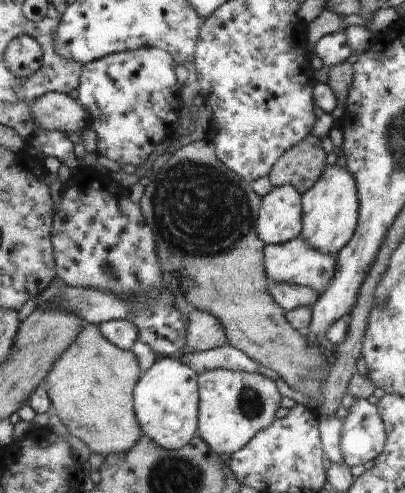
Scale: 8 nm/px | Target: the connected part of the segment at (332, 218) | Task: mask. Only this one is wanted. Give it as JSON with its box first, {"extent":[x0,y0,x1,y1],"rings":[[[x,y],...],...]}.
{"extent":[301,166,358,257],"rings":[[[328,166],[326,172],[309,191],[302,195],[302,232],[301,236],[311,248],[336,257],[357,232],[358,200],[357,181],[344,167]]]}

